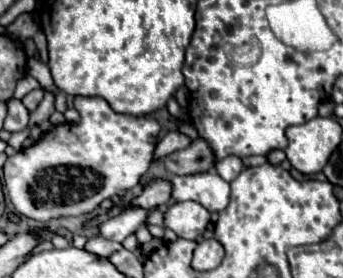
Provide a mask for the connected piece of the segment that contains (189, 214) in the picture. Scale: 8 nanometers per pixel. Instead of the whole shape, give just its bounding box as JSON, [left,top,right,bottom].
[165,201,209,239]

